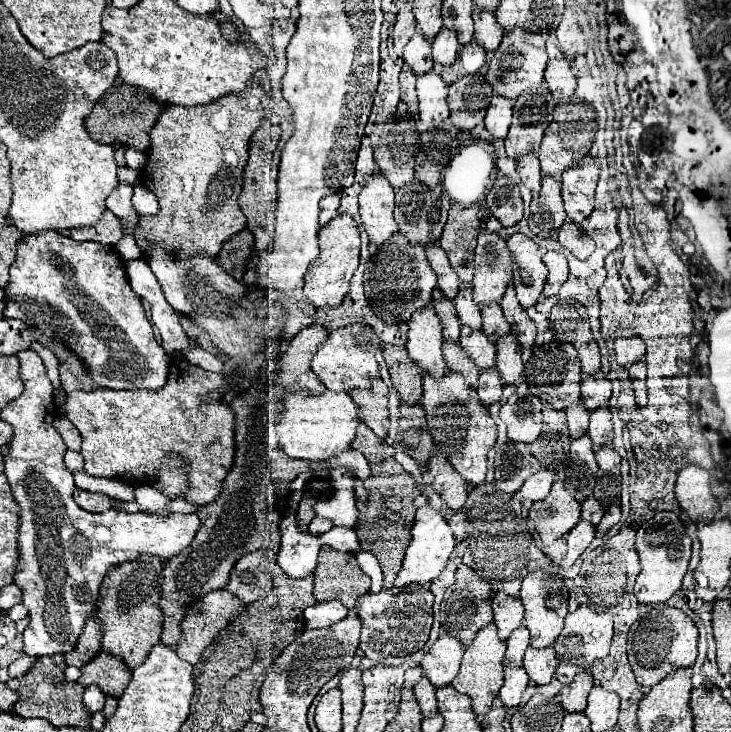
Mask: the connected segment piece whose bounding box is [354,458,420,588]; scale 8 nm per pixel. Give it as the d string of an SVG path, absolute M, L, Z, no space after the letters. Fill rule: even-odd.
M382 460L380 464L370 466L372 474L364 480L364 488L368 490L368 498L360 500L356 498L356 508L360 512L358 522L354 526L354 532L358 534L360 550L366 550L374 554L380 562L382 574L384 574L384 588L394 586L394 578L402 568L402 558L406 552L406 546L410 542L410 528L414 522L414 498L420 494L420 486L414 482L410 474L402 470L402 466L394 460Z

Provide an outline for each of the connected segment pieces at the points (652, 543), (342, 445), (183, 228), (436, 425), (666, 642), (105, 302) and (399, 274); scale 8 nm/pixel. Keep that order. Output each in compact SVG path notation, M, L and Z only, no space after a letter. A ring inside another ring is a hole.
M658 512L654 518L644 522L636 532L636 552L640 556L640 574L634 584L634 596L640 604L660 604L680 590L682 578L688 570L692 554L692 540L686 534L684 522L674 512Z
M296 392L294 396L284 398L284 404L286 408L280 416L280 424L276 424L276 430L278 444L288 456L326 462L336 452L350 448L356 434L356 426L360 424L360 416L358 406L346 392L324 392L320 396Z
M256 78L250 80L250 86L240 94L226 94L220 100L214 100L204 106L168 106L156 120L150 130L150 150L146 164L144 185L158 199L160 210L156 216L142 216L140 230L136 234L136 244L146 248L148 242L162 244L166 250L176 250L182 254L196 256L206 252L216 256L222 242L246 228L246 216L238 206L238 194L242 190L242 170L248 160L248 140L266 116L268 94L258 84Z
M446 374L442 380L424 376L422 408L428 418L428 428L434 436L434 446L452 468L472 486L484 482L486 476L486 454L496 444L496 424L488 414L488 408L476 396L476 390L464 382L460 374Z
M664 608L642 616L636 624L632 624L628 632L628 662L636 676L636 682L640 686L652 688L668 674L680 668L694 666L698 654L696 640L698 640L698 628L682 610Z
M62 232L24 236L4 294L4 316L18 318L46 338L66 344L86 366L86 374L96 386L158 390L166 384L170 358L156 342L142 298L132 290L124 260L114 246L76 242Z
M400 232L384 242L366 262L364 296L372 312L386 326L400 326L412 318L412 312L426 308L436 288L436 276L424 256L424 246L412 246Z

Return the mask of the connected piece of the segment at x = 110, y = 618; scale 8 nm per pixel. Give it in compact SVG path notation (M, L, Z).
M146 558L116 566L102 582L100 596L94 608L96 620L102 622L100 652L108 652L120 658L128 670L138 668L162 634L162 610L158 606L162 586L162 560Z

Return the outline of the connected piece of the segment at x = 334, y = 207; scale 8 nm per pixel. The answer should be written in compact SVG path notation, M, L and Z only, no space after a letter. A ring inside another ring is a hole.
M336 194L332 196L326 196L320 200L320 224L328 224L332 218L338 216L338 206L340 206L340 198Z

